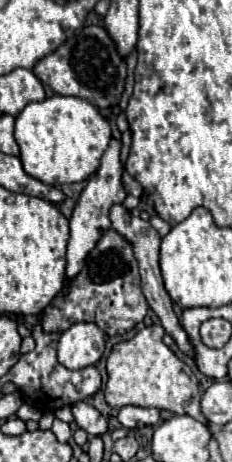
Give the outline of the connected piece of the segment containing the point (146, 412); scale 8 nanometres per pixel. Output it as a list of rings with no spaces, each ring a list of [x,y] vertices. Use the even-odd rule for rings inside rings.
[[[124,406],[118,412],[118,420],[124,428],[132,430],[138,426],[154,426],[160,422],[160,412],[156,408],[140,408],[140,406]]]

